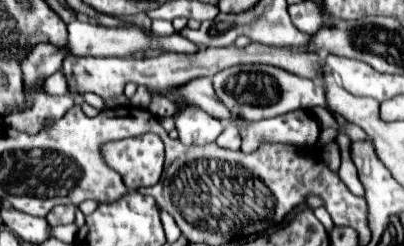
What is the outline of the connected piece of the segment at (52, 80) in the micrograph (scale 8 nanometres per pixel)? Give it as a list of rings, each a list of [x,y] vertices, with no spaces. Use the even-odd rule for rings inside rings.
[[[58,71],[46,79],[46,91],[52,95],[66,95],[68,93],[66,77],[62,77],[62,71]]]

